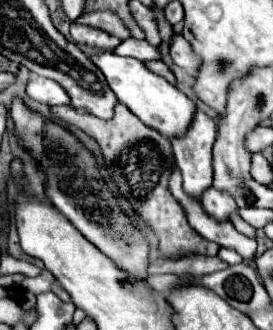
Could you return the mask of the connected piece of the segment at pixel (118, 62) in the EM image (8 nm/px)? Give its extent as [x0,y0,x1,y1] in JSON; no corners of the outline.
[91,51,195,137]

